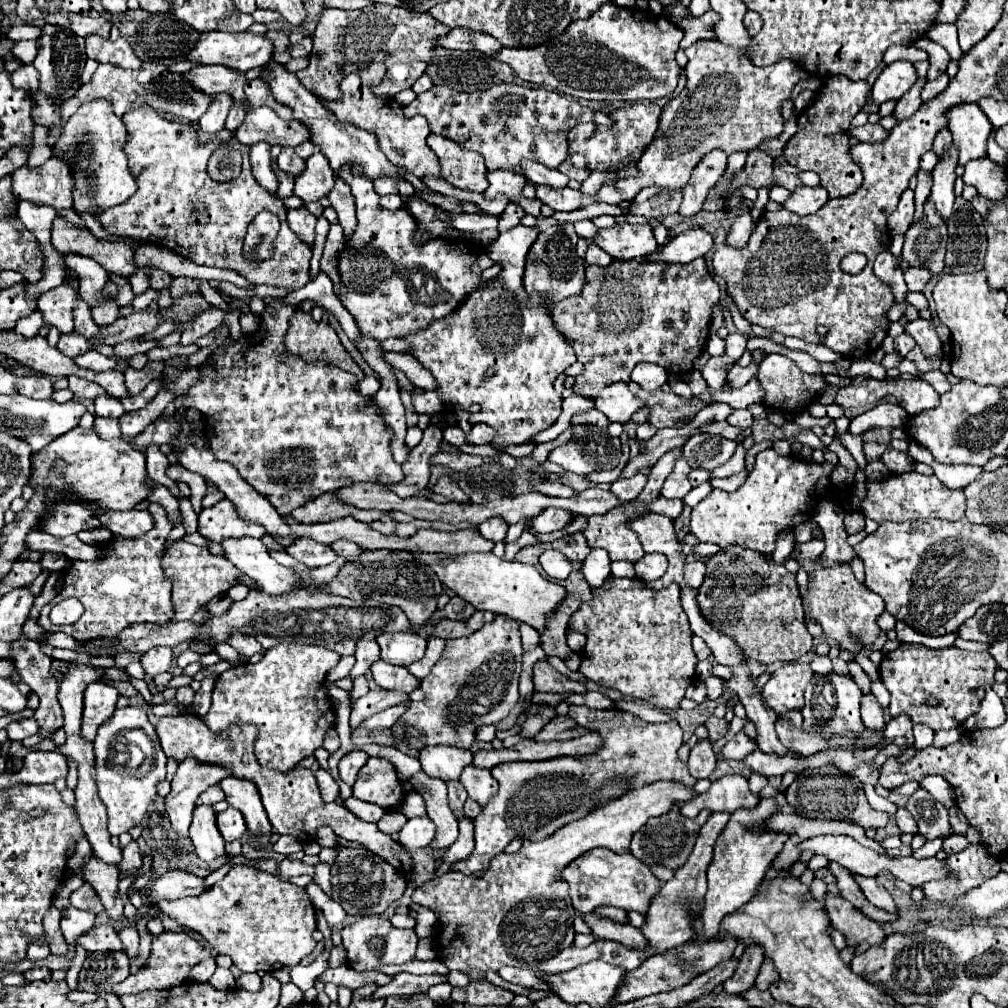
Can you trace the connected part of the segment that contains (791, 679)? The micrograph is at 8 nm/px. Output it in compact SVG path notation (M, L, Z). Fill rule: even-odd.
M787 663L773 671L771 679L761 691L761 699L777 715L803 707L805 685L813 677L813 669L805 663Z

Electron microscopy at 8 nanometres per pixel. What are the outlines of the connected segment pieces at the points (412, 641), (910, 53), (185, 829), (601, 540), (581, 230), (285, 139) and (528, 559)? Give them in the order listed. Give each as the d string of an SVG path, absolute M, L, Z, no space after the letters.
M381 633L377 637L381 659L391 665L411 665L425 655L425 637L415 633Z
M893 45L885 51L885 57L883 61L889 65L889 63L895 63L895 61L919 61L919 59L927 59L927 53L917 49L915 45Z
M195 759L179 763L179 769L171 781L171 793L165 797L165 811L173 831L177 833L177 841L185 845L185 849L191 849L189 825L195 809L195 799L207 787L217 785L223 777L225 773L221 769L199 765Z
M677 447L677 449L671 449L669 453L665 453L665 455L653 465L651 475L649 475L649 481L647 481L645 489L639 493L639 497L635 497L633 501L627 501L625 505L619 505L619 507L611 509L611 511L605 513L605 515L591 515L591 517L587 517L587 527L585 527L581 533L585 535L587 545L589 545L591 549L597 549L597 547L599 547L599 549L605 549L605 551L609 553L609 559L611 559L611 561L629 561L629 563L635 563L635 561L639 561L639 559L645 555L641 543L639 543L639 537L637 537L635 531L629 527L629 523L631 523L635 517L641 517L641 513L647 513L647 511L649 511L647 505L649 505L651 501L655 501L657 497L661 497L663 481L665 481L667 475L671 473L673 463L675 463L675 457L677 457L679 453L681 453L679 447Z
M579 221L579 223L575 223L575 231L579 237L593 239L595 233L599 233L599 227L593 221Z
M245 101L245 109L245 121L235 132L237 140L242 144L253 145L255 141L267 141L269 145L297 147L299 143L311 139L309 127L297 119L285 121L267 107L251 107L249 101Z
M545 543L529 545L529 547L523 547L523 549L515 555L515 559L517 559L517 561L525 561L525 563L533 563L533 565L541 571L541 567L539 567L539 555L541 555L545 549L547 549Z

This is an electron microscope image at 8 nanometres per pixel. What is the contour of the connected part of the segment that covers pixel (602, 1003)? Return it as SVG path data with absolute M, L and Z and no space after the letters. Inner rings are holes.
M589 961L585 965L579 965L575 969L563 971L563 973L547 975L545 981L549 981L551 989L567 1003L573 1003L573 1005L589 1003L589 1005L595 1005L595 1007L609 1007L611 1001L617 997L617 991L623 985L625 975L627 975L627 969L623 969L623 967L609 965L605 961Z

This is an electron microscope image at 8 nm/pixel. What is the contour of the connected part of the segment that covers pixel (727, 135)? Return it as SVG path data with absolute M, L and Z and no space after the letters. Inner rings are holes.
M701 39L693 43L689 49L685 49L689 63L685 67L687 85L679 93L677 99L671 99L661 113L661 135L649 145L649 149L643 153L643 157L637 163L639 175L637 177L619 177L615 183L605 183L595 195L585 195L577 189L551 189L537 185L537 199L547 203L555 211L575 211L585 209L593 203L609 203L609 205L623 205L623 201L631 201L641 189L645 187L661 187L661 189L683 189L687 185L687 179L691 177L693 167L713 149L721 149L727 155L735 151L751 151L759 147L763 141L769 141L773 137L779 137L783 131L783 117L781 117L781 103L787 100L791 91L800 80L800 68L794 61L782 59L771 67L755 67L751 61L743 61L735 49L727 49L727 45L721 45L719 41Z

